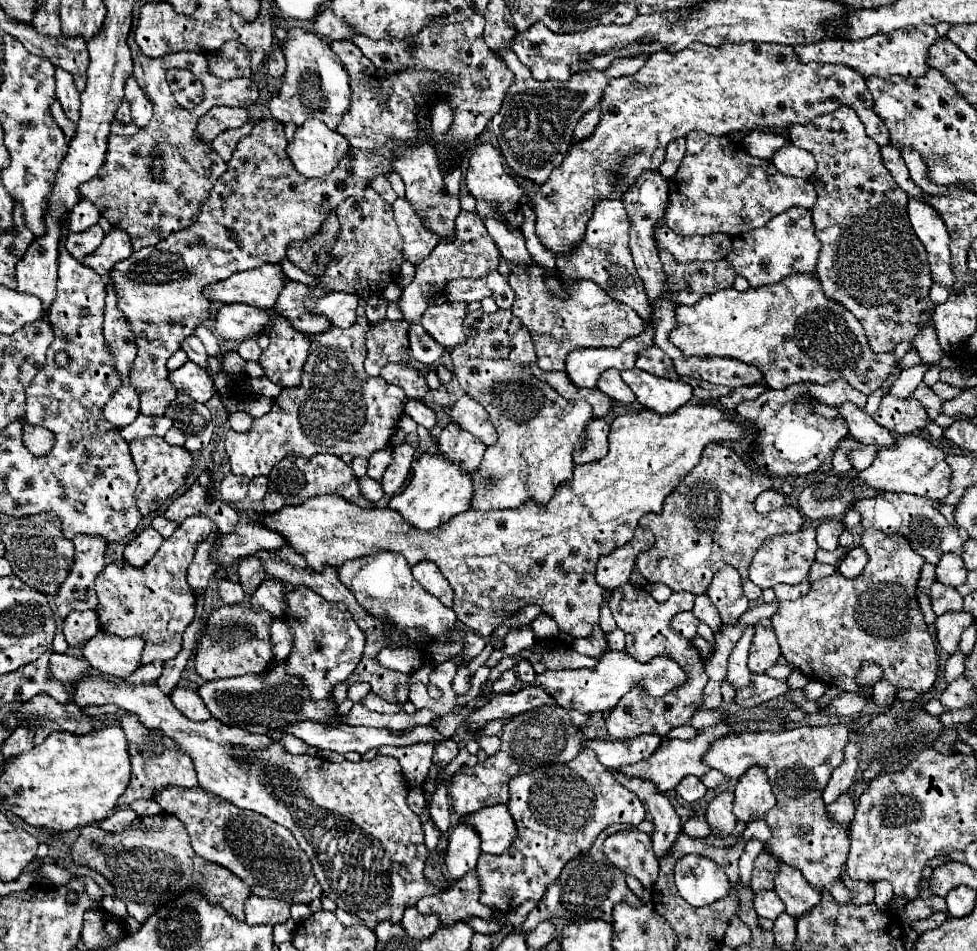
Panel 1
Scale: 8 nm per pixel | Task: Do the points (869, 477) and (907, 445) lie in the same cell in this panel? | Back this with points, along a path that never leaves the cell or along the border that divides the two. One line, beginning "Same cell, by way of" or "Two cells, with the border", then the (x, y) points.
Same cell, by way of (894, 469)

